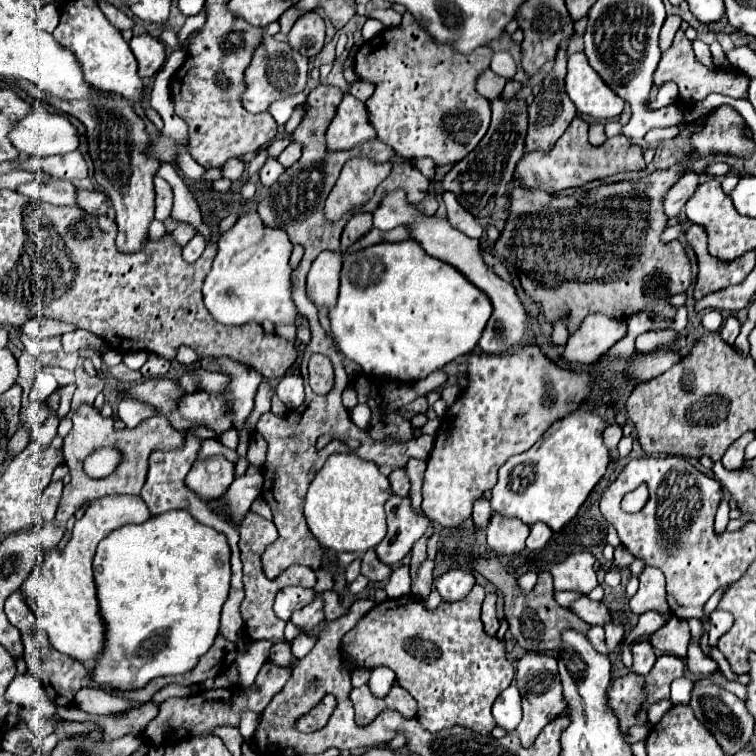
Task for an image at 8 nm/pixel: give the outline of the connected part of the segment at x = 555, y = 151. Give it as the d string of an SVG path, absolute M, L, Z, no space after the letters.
M576 116L548 154L536 152L518 162L516 178L512 180L512 184L522 184L528 188L542 188L548 192L560 192L570 186L584 186L586 182L596 180L596 178L608 178L622 170L640 170L646 166L642 158L642 148L632 144L630 138L626 138L624 134L608 138L598 148L588 142L588 128L590 128L590 122L584 120L582 116Z

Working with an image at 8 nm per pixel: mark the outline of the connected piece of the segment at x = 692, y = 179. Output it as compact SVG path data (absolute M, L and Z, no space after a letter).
M688 172L684 174L674 186L672 190L666 194L664 200L664 212L672 218L676 214L680 214L680 210L686 206L686 202L692 198L692 194L696 192L696 188L700 186L700 172Z

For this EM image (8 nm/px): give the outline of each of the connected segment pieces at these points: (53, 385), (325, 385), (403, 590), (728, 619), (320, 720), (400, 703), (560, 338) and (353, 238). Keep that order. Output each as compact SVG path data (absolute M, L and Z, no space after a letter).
M40 372L36 376L36 380L34 380L34 386L32 386L32 392L30 392L30 400L32 402L44 402L56 388L58 388L56 378L50 376L50 374Z
M314 354L310 358L308 372L310 372L310 386L312 386L312 390L316 390L318 394L326 394L332 388L334 372L332 372L332 364L330 364L330 360L326 356Z
M402 564L398 566L388 584L384 586L386 588L386 594L388 598L400 598L400 596L408 596L410 594L410 566L408 564Z
M714 610L714 612L710 614L710 632L708 632L708 642L710 642L712 646L716 646L720 634L724 634L730 626L732 626L732 616L728 616L728 612Z
M326 694L308 714L304 714L296 720L296 730L300 730L300 732L320 730L328 722L330 714L332 714L332 706L334 706L334 698L332 698L332 694Z
M394 684L384 699L399 699L395 701L392 710L399 712L408 719L416 717L417 703L414 698L404 688L402 688L402 686Z
M562 320L556 322L556 326L554 326L554 334L552 334L552 340L554 340L554 344L558 344L558 346L566 346L568 330L566 330L566 326L564 326Z
M356 214L348 220L344 232L342 232L342 252L346 252L354 242L358 242L364 234L372 230L372 214Z

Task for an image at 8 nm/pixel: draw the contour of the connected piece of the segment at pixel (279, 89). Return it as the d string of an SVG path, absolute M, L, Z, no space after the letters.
M264 36L264 42L256 50L256 58L252 66L248 66L244 80L248 82L248 90L244 92L244 108L252 114L266 112L274 100L294 96L306 88L308 78L308 58L300 56L288 42L278 42L272 36Z

